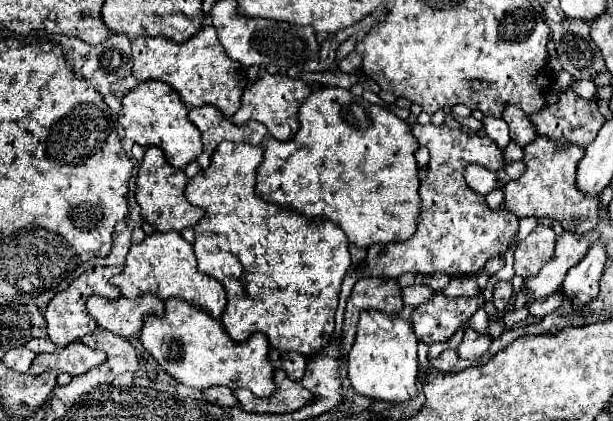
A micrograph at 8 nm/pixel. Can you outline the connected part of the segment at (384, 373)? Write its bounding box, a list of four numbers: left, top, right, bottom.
[347,309,417,403]

